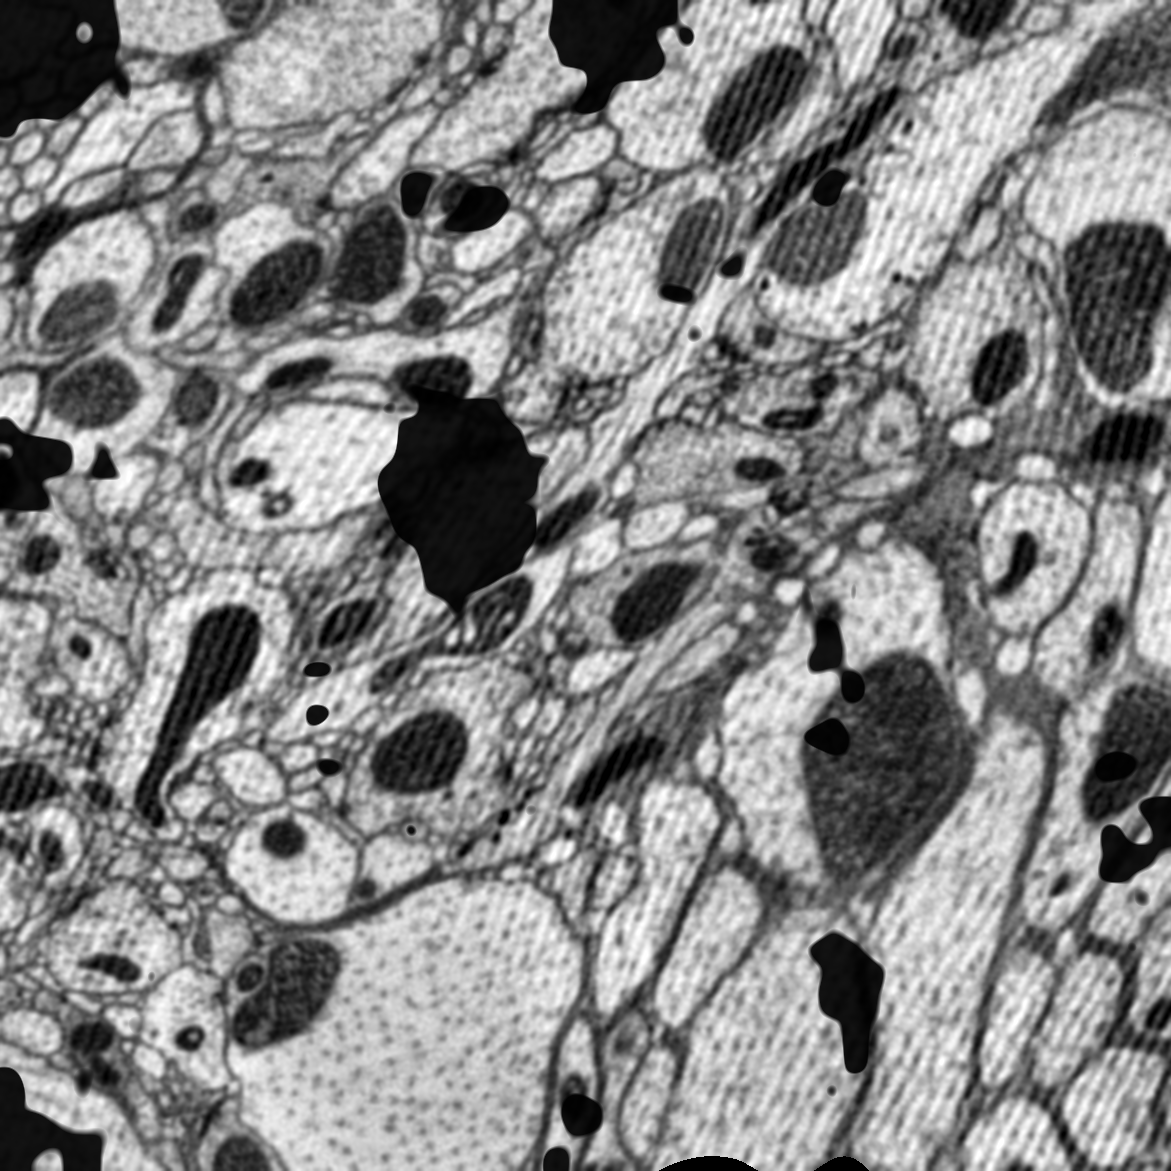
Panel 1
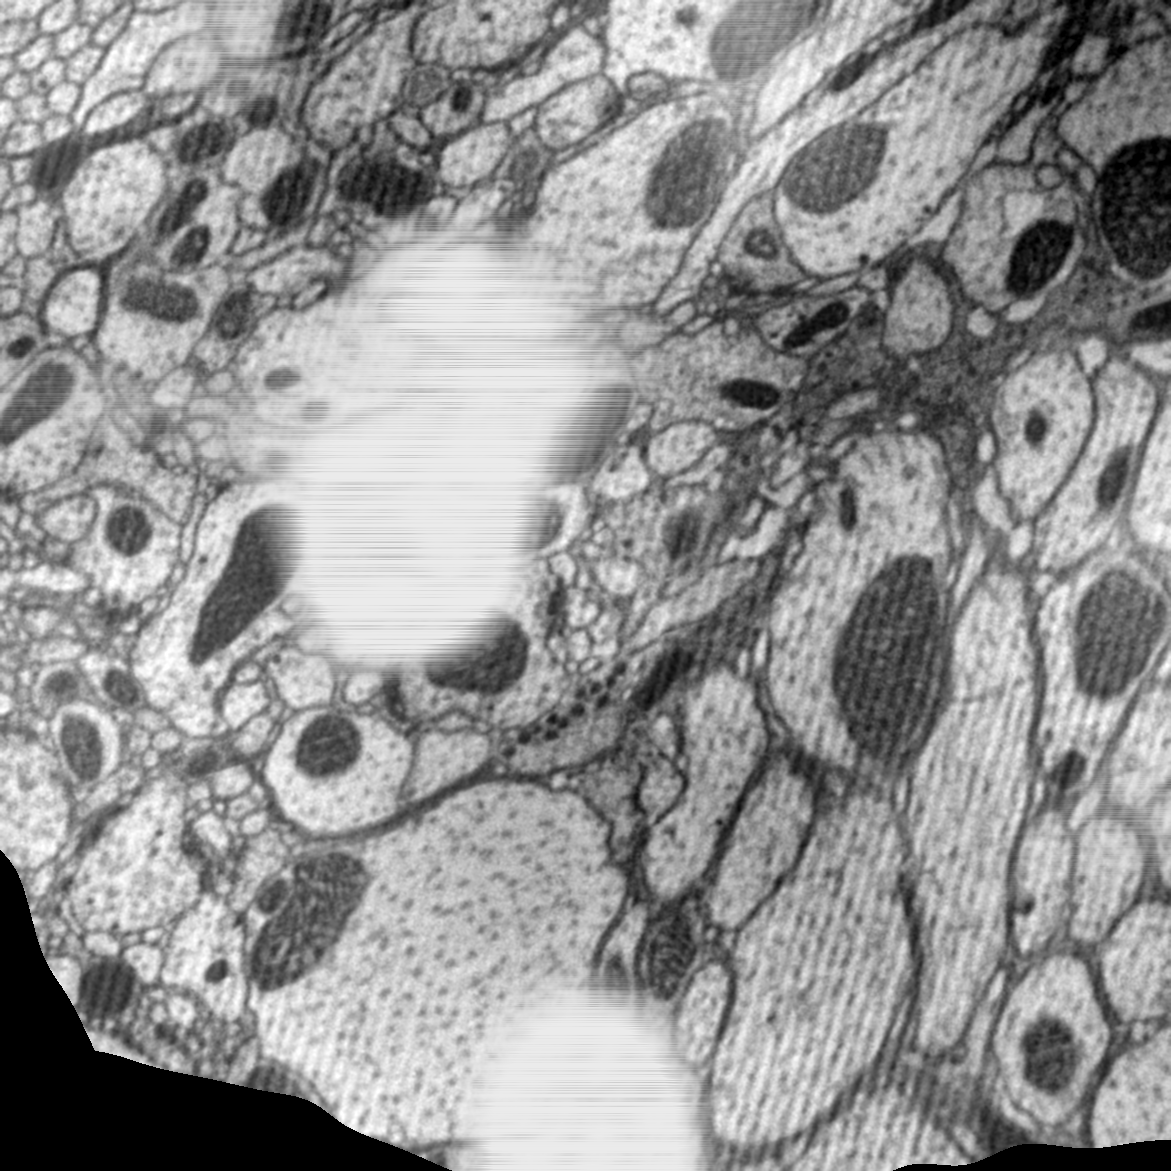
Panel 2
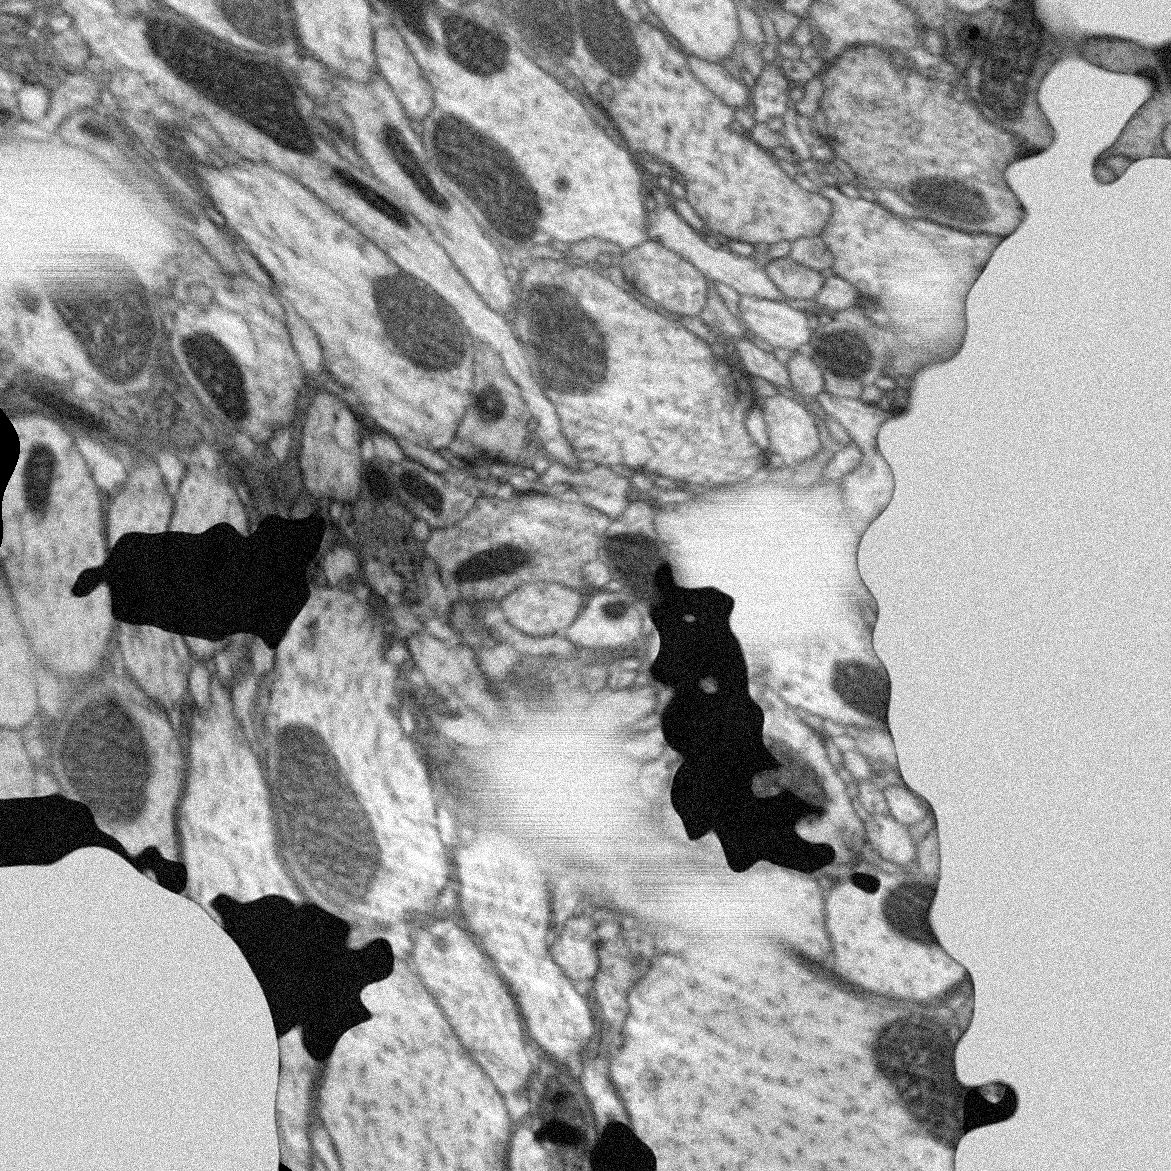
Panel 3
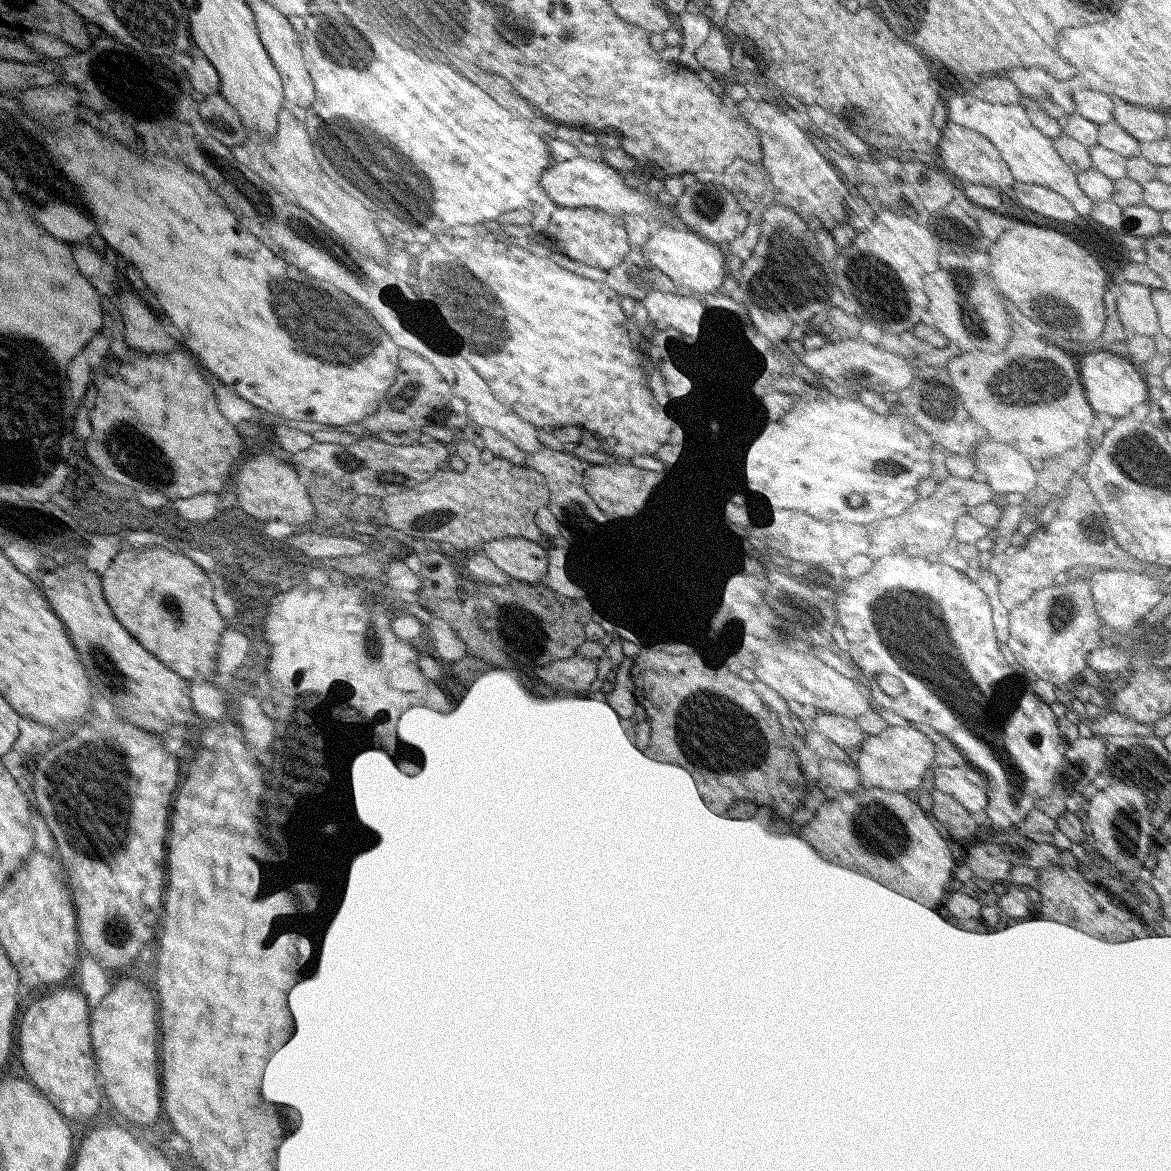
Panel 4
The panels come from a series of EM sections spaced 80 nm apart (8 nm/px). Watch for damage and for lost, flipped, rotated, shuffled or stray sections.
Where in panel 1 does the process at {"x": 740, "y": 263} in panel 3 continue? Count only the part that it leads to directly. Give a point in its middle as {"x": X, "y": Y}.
{"x": 583, "y": 152}

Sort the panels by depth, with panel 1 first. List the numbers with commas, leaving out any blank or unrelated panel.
1, 4, 2, 3

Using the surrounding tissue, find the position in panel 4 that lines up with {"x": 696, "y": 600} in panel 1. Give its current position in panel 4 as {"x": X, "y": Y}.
{"x": 479, "y": 630}

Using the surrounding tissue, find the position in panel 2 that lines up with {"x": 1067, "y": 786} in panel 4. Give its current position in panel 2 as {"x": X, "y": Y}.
{"x": 134, "y": 707}

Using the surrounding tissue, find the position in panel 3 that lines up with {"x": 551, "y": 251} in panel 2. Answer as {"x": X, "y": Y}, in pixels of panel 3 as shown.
{"x": 692, "y": 407}

